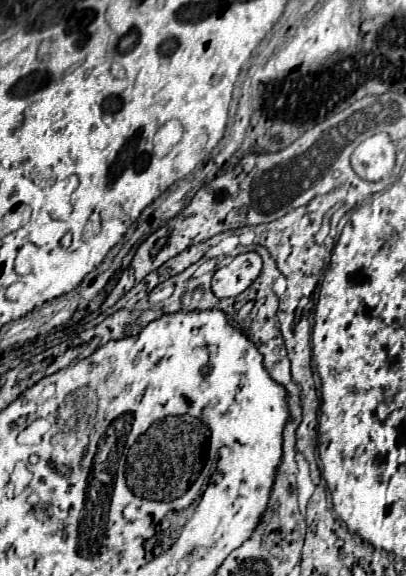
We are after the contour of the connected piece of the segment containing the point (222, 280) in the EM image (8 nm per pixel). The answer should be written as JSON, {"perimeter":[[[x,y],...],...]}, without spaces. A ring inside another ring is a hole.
{"perimeter":[[[255,251],[237,255],[225,267],[215,271],[211,289],[219,299],[237,297],[257,279],[259,271],[261,271],[261,257]]]}

